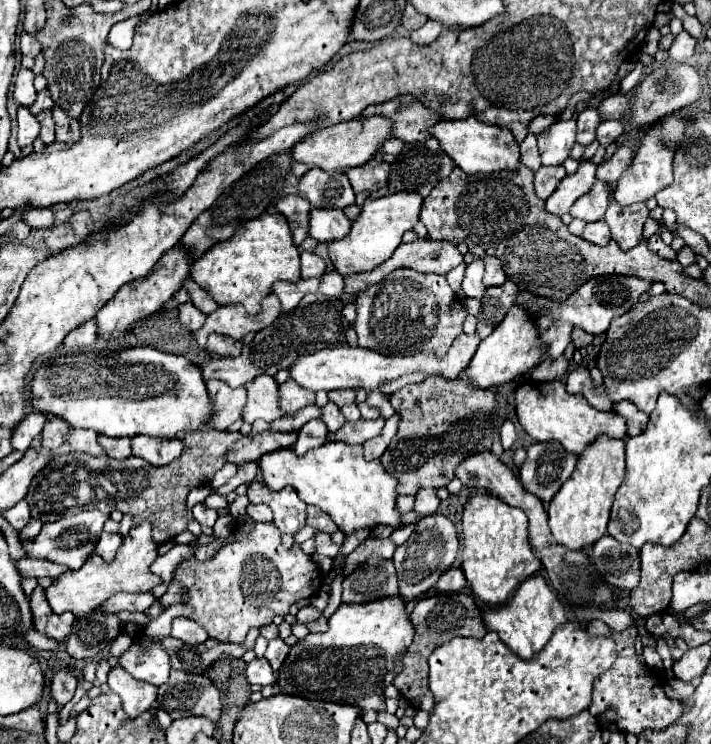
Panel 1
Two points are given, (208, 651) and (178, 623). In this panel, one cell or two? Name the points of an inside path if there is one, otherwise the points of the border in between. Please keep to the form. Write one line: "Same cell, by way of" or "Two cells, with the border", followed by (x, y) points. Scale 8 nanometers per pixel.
Two cells, with the border (171, 635), (173, 638), (178, 638), (181, 642), (186, 642), (193, 646), (206, 642), (210, 637)

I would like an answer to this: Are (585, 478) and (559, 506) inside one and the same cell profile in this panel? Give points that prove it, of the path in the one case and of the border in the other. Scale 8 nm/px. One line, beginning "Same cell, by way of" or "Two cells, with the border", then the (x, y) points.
Same cell, by way of (570, 490)

